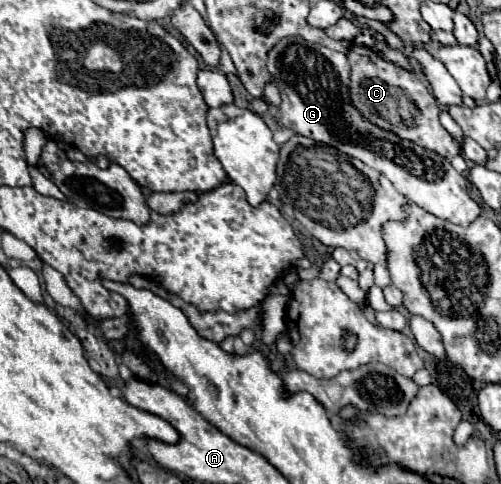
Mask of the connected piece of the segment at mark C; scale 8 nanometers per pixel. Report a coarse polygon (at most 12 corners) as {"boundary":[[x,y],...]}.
{"boundary":[[353,46],[353,104],[445,158],[461,154],[423,80]]}

